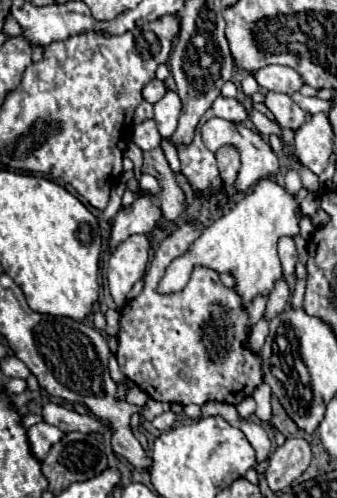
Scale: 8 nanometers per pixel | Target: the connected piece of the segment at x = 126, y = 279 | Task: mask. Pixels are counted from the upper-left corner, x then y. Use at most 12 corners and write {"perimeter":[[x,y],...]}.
{"perimeter":[[142,234],[120,242],[108,260],[108,288],[116,310],[148,264]]}

